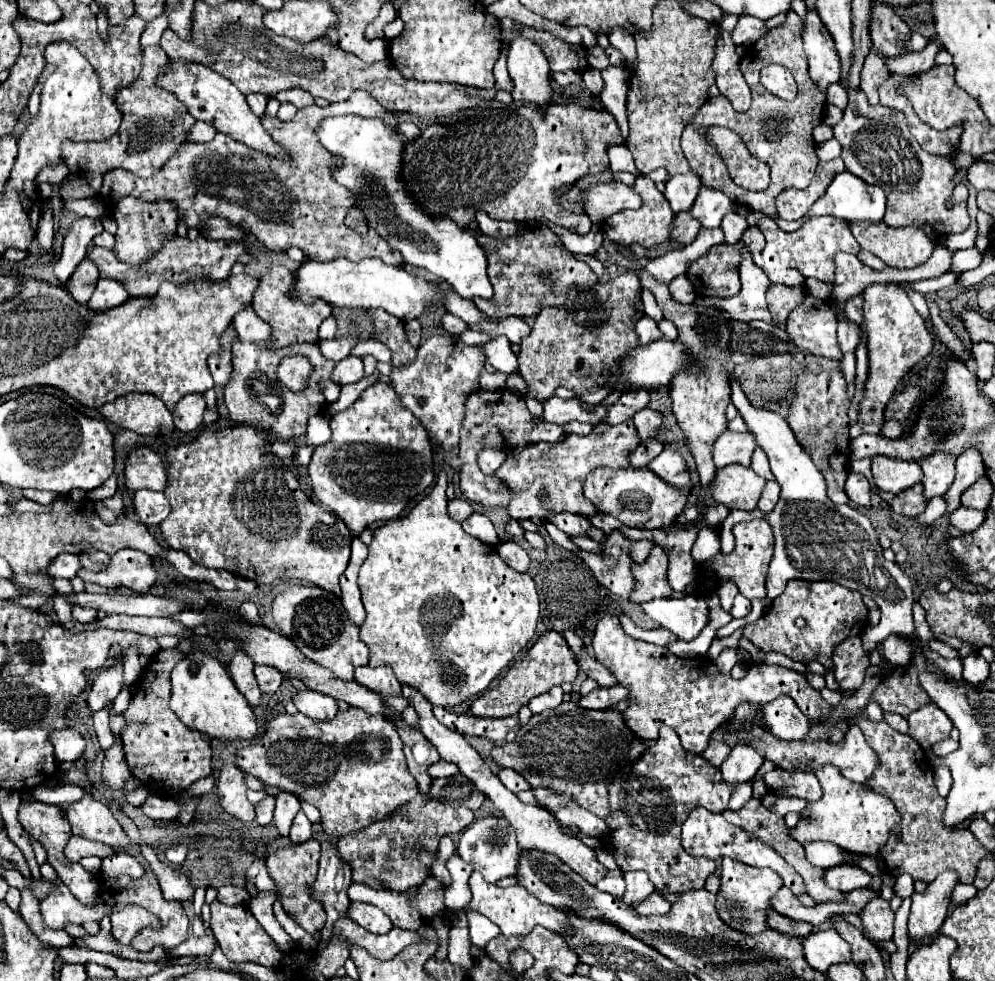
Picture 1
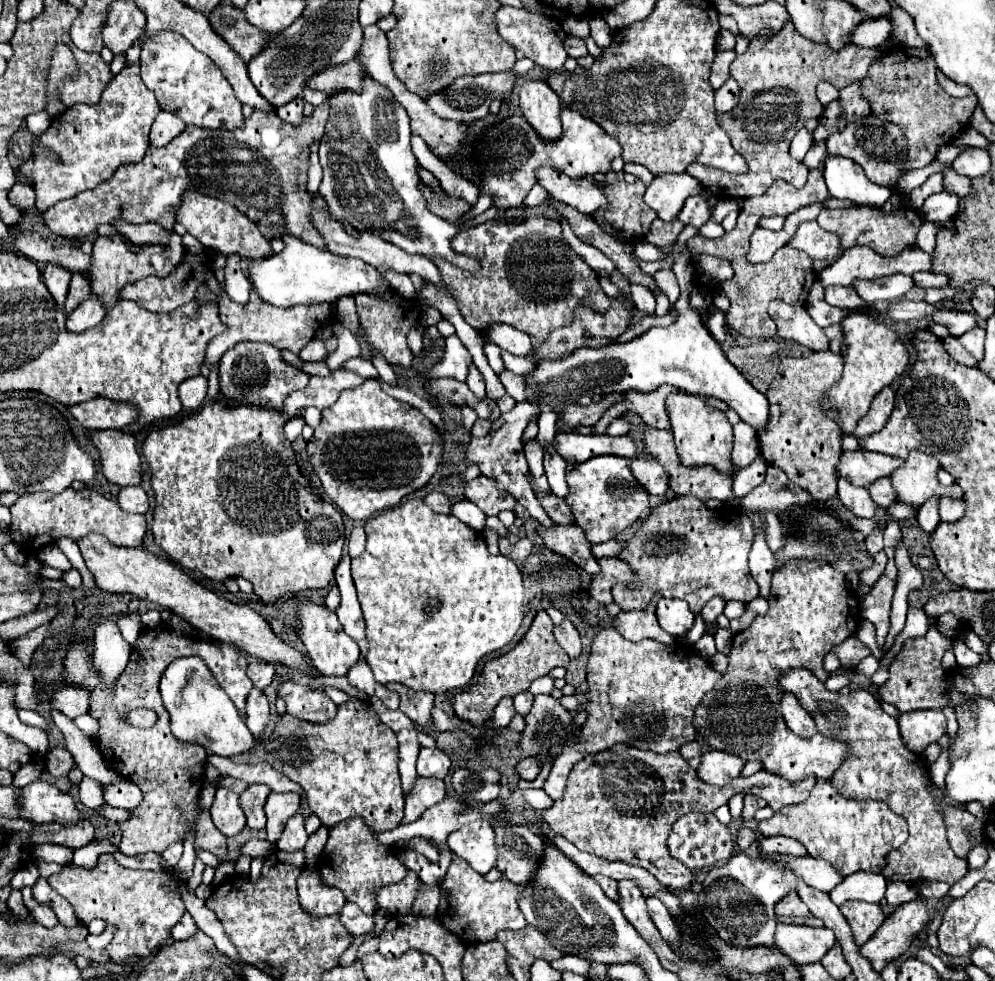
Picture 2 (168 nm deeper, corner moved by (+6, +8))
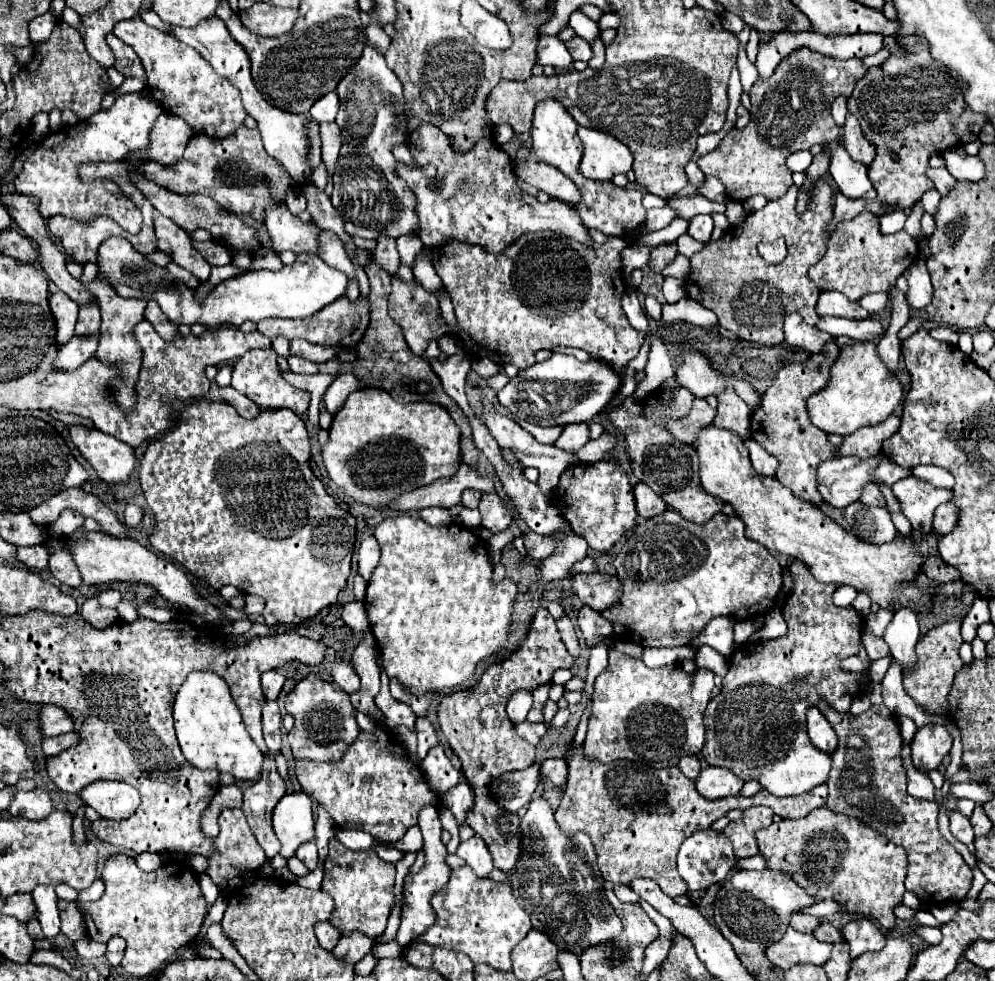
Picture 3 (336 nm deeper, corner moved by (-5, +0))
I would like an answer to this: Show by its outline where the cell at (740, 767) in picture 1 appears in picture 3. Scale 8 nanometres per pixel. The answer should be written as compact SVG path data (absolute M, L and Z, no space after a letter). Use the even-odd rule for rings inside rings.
M707 766L699 772L695 780L695 788L703 798L717 800L717 798L727 798L727 796L737 796L743 786L743 780L737 778L731 770L727 768L713 768Z

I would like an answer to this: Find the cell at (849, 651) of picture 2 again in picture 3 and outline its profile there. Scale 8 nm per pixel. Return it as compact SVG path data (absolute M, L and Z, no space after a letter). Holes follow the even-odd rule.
M867 628L861 632L861 642L863 642L863 646L867 650L867 656L871 660L879 660L879 658L885 658L889 654L887 644L883 644L883 640L877 638L877 636L873 636L871 630L867 630Z

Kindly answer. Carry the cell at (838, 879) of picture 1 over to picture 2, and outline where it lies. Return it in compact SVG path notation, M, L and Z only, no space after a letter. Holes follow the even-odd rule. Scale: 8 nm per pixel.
M734 854L728 858L726 864L710 868L710 872L704 878L704 890L700 894L700 914L704 914L706 922L712 924L716 934L736 946L772 946L774 944L774 932L776 932L776 914L774 906L792 890L796 890L796 880L804 878L804 882L816 890L830 892L836 888L844 876L836 870L834 864L828 864L826 860L816 860L812 856L796 858L796 856L766 856L766 858L752 858L748 854Z

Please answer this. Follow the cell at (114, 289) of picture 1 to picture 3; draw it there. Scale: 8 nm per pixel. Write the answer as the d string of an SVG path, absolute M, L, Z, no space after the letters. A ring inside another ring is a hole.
M99 334L97 336L73 336L57 354L55 358L55 370L71 372L79 368L83 362L87 362L95 350L97 350Z

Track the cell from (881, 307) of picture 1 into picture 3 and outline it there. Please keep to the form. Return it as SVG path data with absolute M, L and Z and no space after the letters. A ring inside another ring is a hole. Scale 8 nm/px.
M855 342L853 346L843 346L839 350L839 358L831 366L831 380L829 380L827 388L823 388L823 392L815 392L807 398L807 414L809 414L811 422L817 428L821 428L823 432L849 436L863 426L875 426L875 424L883 422L899 406L901 398L903 398L903 386L901 386L899 378L893 376L885 368L885 364L879 360L877 346L873 342Z

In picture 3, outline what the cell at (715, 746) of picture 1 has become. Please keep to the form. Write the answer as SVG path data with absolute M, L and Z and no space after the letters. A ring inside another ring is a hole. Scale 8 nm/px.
M683 756L683 760L679 760L677 766L679 766L679 770L681 770L689 780L695 780L697 774L699 774L699 770L701 770L697 756Z

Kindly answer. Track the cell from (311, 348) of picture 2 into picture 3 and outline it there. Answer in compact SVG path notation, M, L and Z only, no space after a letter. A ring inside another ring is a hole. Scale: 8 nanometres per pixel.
M289 356L287 362L289 362L289 370L291 370L291 372L297 372L297 374L317 374L317 370L319 370L315 362L309 362L309 360L305 360L305 358Z

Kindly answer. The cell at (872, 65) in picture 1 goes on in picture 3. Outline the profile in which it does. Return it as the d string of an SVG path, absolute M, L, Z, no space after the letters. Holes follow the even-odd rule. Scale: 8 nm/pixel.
M851 114L847 116L847 122L843 126L843 146L849 152L849 156L855 162L861 162L863 166L869 166L871 160L875 158L875 148L871 148L871 144L863 138L861 126L857 118Z

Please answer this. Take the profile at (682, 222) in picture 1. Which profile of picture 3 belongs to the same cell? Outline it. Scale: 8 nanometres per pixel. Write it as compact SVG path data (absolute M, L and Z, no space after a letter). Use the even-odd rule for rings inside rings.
M661 244L651 252L651 262L649 268L653 272L661 272L673 258L677 256L677 246L675 244Z

